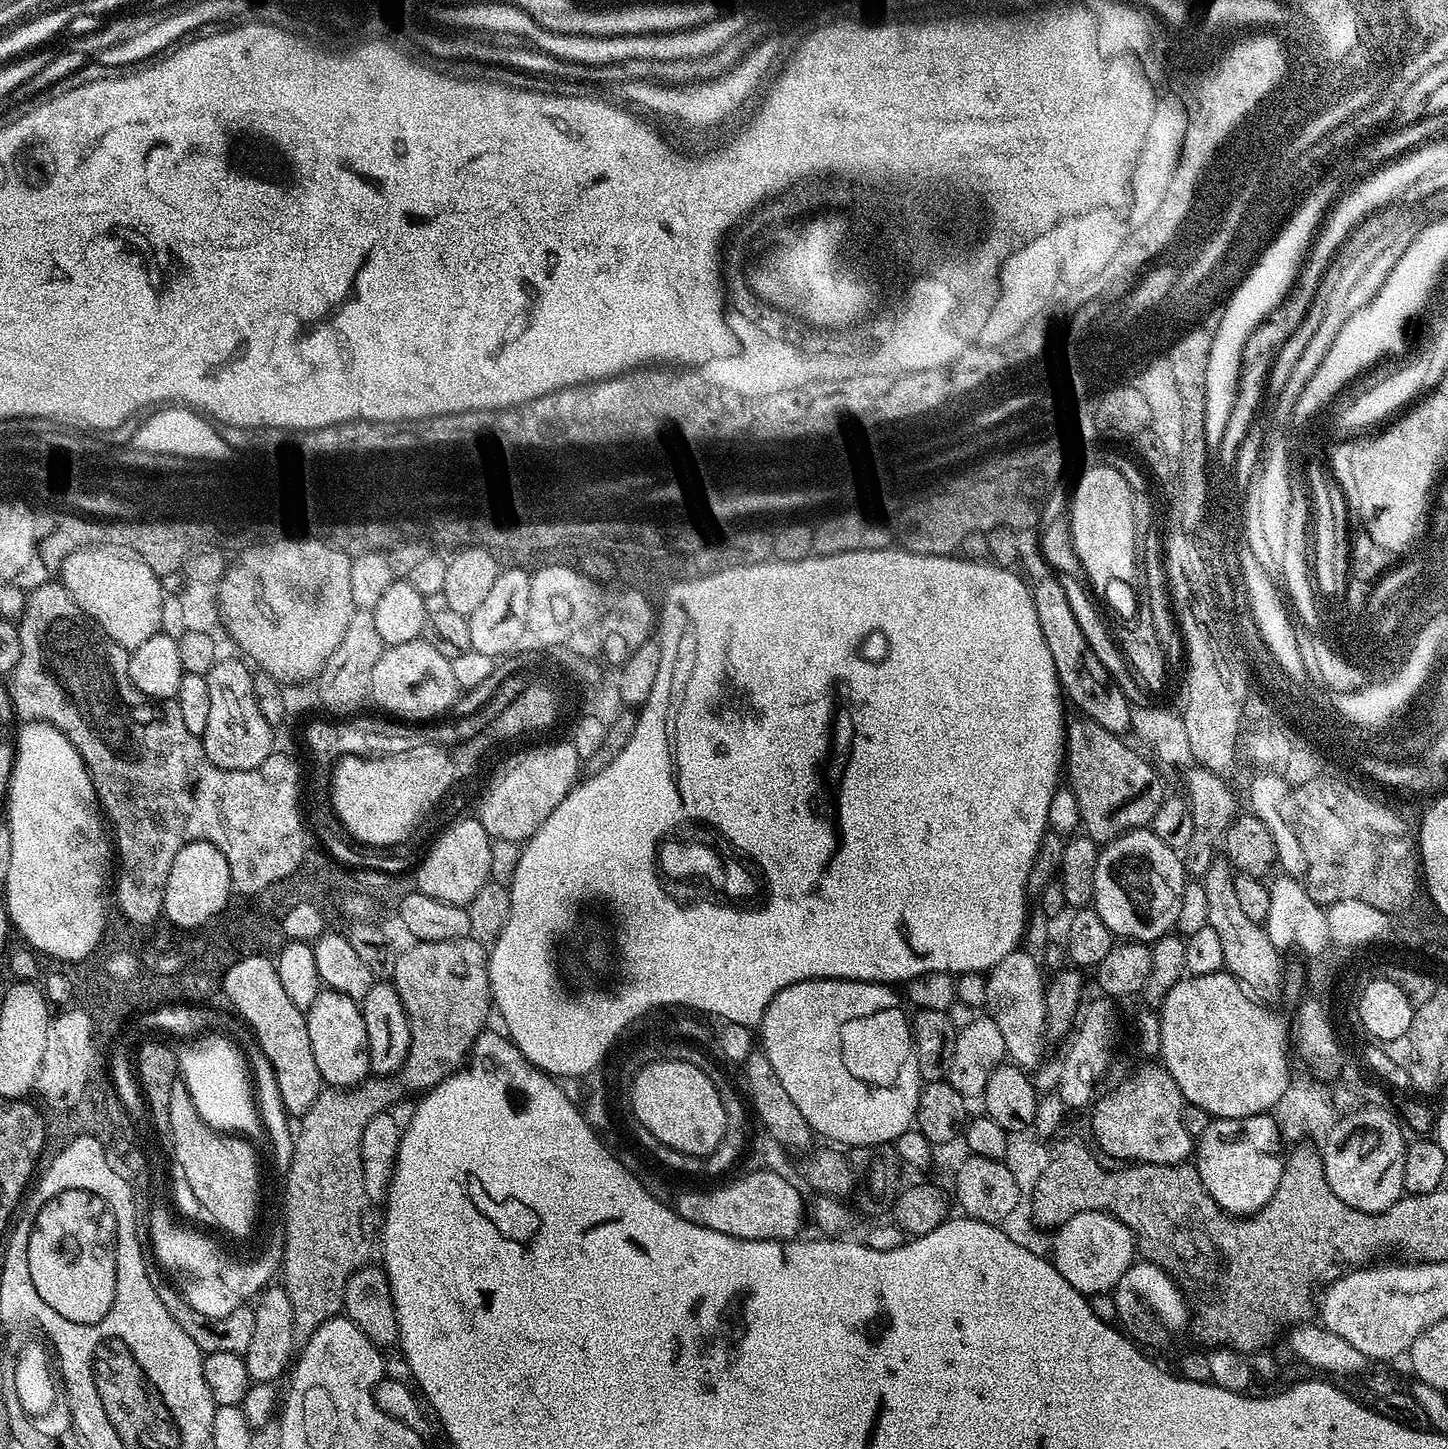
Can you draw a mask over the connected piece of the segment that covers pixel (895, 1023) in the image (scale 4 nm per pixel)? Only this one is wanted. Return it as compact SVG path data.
M803 980L797 984L791 984L786 986L781 990L781 992L776 995L775 998L770 1002L770 1006L766 1006L766 1014L761 1018L758 1025L758 1033L760 1032L760 1040L762 1043L762 1051L766 1054L766 1058L770 1058L770 1066L774 1066L774 1074L778 1074L778 1079L782 1082L782 1087L786 1090L786 1094L790 1094L791 1100L794 1101L794 1106L798 1106L798 1111L801 1112L802 1118L806 1118L806 1122L812 1127L813 1133L817 1137L825 1136L825 1141L831 1142L836 1146L845 1146L849 1149L861 1148L867 1144L892 1144L896 1142L896 1139L903 1134L907 1128L911 1129L913 1127L916 1111L918 1110L918 1098L920 1097L920 1090L922 1087L922 1081L920 1075L918 1074L918 1058L916 1057L916 1051L912 1045L912 1026L910 1023L909 1013L904 1013L905 1005L902 1003L900 1005L900 1000L895 996L893 989L891 987L882 984L867 984L861 980Z

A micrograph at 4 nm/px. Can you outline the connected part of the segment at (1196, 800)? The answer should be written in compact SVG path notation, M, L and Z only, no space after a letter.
M1199 766L1189 767L1188 770L1189 772L1184 776L1185 790L1183 791L1186 793L1186 799L1194 818L1194 834L1190 834L1190 842L1187 848L1183 849L1182 859L1184 871L1189 877L1203 878L1217 857L1215 854L1216 852L1218 854L1218 849L1221 847L1224 832L1236 819L1238 809L1236 809L1236 796L1232 793L1231 786L1224 781L1225 777L1221 773Z

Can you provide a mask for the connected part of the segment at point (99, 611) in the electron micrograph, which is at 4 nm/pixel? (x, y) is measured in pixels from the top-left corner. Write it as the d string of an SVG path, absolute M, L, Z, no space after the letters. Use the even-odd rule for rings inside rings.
M83 546L80 549L79 555L72 556L72 559L67 559L64 572L58 577L59 583L63 584L64 589L69 592L74 598L74 602L80 609L90 617L95 624L98 624L104 633L109 636L114 642L118 642L122 647L126 649L137 648L142 646L142 642L146 642L146 638L154 638L160 631L162 631L160 623L162 622L162 602L164 601L165 594L162 589L159 588L159 576L154 574L154 570L150 570L150 566L146 566L146 562L142 558L137 558L135 555L127 554L123 556L122 553L116 552L120 550L113 550L108 546L95 546L96 548L90 548L90 546Z

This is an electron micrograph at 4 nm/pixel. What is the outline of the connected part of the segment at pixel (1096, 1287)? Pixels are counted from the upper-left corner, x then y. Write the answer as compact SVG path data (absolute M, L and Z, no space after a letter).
M1107 1212L1076 1214L1055 1231L1051 1259L1062 1278L1080 1293L1112 1292L1122 1274L1135 1263L1137 1246L1131 1230Z

